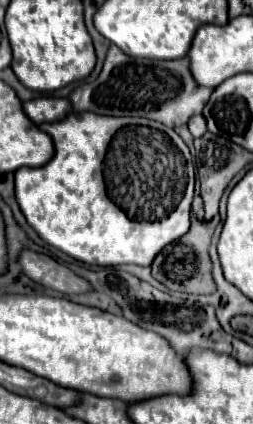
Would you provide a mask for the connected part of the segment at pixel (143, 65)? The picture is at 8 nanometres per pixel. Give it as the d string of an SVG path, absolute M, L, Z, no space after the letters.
M111 46L105 58L105 66L97 80L77 86L69 100L75 112L95 112L105 116L135 114L163 122L165 126L181 126L195 114L201 114L211 96L211 88L199 88L189 72L189 60L145 60L123 54L117 46Z

